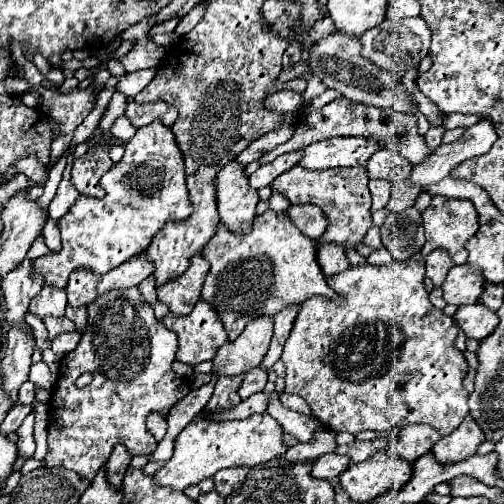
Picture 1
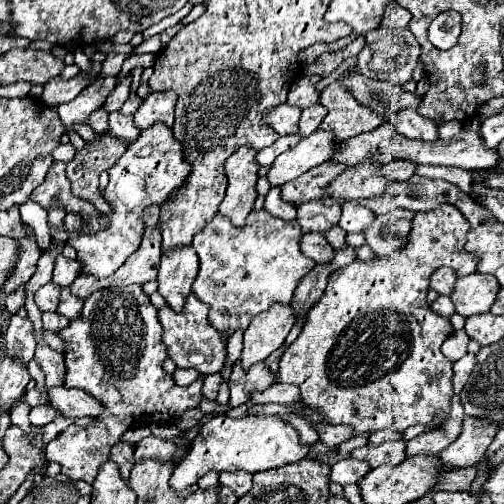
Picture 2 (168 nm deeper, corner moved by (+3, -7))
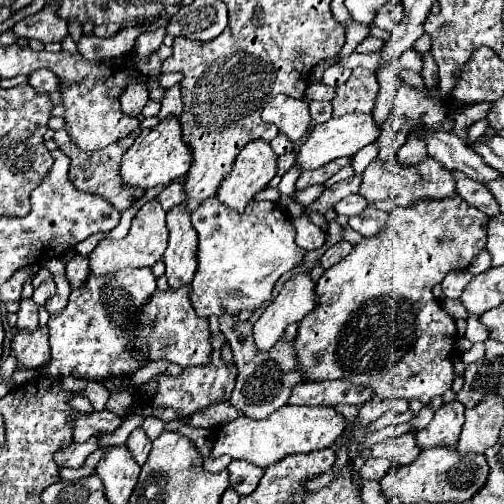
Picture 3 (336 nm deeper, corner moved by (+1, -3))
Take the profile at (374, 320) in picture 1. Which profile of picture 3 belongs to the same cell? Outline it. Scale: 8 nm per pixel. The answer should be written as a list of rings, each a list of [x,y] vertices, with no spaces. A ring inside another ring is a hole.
[[[460,195],[454,197],[446,197],[446,199],[436,199],[436,201],[418,201],[412,207],[396,207],[390,213],[388,225],[386,229],[376,235],[376,237],[366,237],[362,243],[358,243],[352,253],[348,257],[344,257],[340,263],[336,263],[334,267],[330,267],[318,281],[316,285],[316,295],[318,295],[318,305],[316,309],[306,315],[300,321],[298,327],[298,335],[294,339],[294,351],[296,351],[296,359],[298,359],[298,367],[304,375],[306,381],[324,381],[324,379],[346,379],[352,381],[356,385],[366,385],[366,387],[374,387],[374,395],[372,401],[384,401],[384,399],[418,399],[420,403],[428,405],[434,397],[444,395],[448,389],[452,389],[452,381],[454,381],[454,367],[452,367],[452,349],[454,349],[454,319],[440,307],[440,303],[434,299],[432,295],[432,287],[436,283],[440,283],[448,271],[452,269],[468,269],[468,265],[472,263],[472,259],[478,257],[478,253],[482,249],[486,249],[486,215],[476,209],[470,207],[464,199],[460,199]]]

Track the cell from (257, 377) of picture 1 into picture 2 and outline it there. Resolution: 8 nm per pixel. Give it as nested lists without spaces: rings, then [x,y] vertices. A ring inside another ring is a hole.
[[[276,383],[270,389],[254,395],[250,401],[252,403],[280,403],[280,405],[290,405],[290,403],[300,401],[300,391],[294,385]]]

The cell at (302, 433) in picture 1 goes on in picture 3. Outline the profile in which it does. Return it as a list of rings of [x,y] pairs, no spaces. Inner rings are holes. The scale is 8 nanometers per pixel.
[[[296,275],[288,279],[278,297],[264,309],[260,319],[254,323],[254,341],[258,351],[272,349],[282,337],[290,323],[302,321],[316,307],[316,293],[310,275]]]

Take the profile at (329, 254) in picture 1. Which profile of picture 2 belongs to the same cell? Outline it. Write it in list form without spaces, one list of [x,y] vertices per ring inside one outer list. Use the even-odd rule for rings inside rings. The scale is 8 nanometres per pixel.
[[[304,233],[300,239],[300,249],[302,253],[306,253],[306,257],[314,259],[316,263],[328,263],[334,255],[334,249],[322,233]]]

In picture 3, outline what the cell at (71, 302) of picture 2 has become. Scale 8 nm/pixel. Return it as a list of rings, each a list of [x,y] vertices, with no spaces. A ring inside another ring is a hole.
[[[74,257],[72,261],[68,261],[66,275],[68,275],[68,281],[72,285],[72,291],[76,291],[76,287],[80,287],[80,283],[90,275],[88,257]]]

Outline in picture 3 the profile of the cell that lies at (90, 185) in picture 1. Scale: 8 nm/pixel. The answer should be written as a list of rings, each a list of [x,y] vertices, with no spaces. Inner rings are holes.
[[[60,129],[56,131],[54,135],[54,141],[56,145],[72,159],[72,165],[70,165],[70,181],[74,183],[76,189],[84,191],[84,193],[94,193],[94,195],[100,195],[104,199],[108,199],[118,211],[124,211],[128,209],[134,199],[122,191],[122,179],[120,179],[120,159],[124,155],[124,151],[134,143],[134,137],[124,137],[124,139],[118,139],[116,143],[110,143],[106,149],[100,149],[100,151],[80,151],[80,147],[76,147],[76,143],[72,143],[70,135],[66,129]]]

